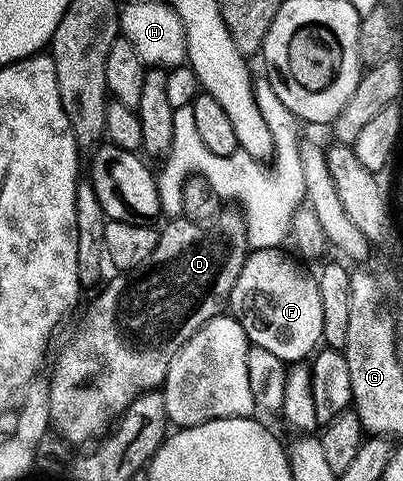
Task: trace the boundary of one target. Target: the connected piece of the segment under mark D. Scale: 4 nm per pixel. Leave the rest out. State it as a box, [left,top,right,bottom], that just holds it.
[47,212,250,447]

